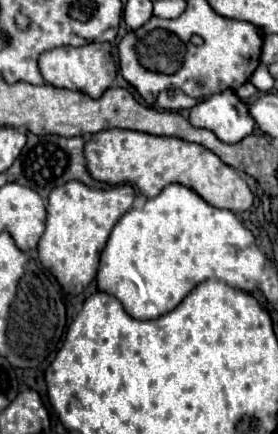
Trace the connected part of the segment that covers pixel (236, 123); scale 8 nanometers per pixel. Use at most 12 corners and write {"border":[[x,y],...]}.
{"border":[[233,90],[191,108],[189,122],[227,144],[253,134],[249,104]]}

